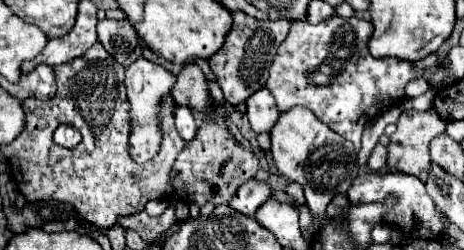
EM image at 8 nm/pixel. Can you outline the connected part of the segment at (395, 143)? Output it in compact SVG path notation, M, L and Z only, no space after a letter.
M406 111L400 115L398 119L398 129L390 139L388 145L388 167L408 173L408 175L416 175L422 183L426 183L428 173L432 169L432 159L430 159L430 141L440 135L446 129L446 123L442 123L434 111Z

